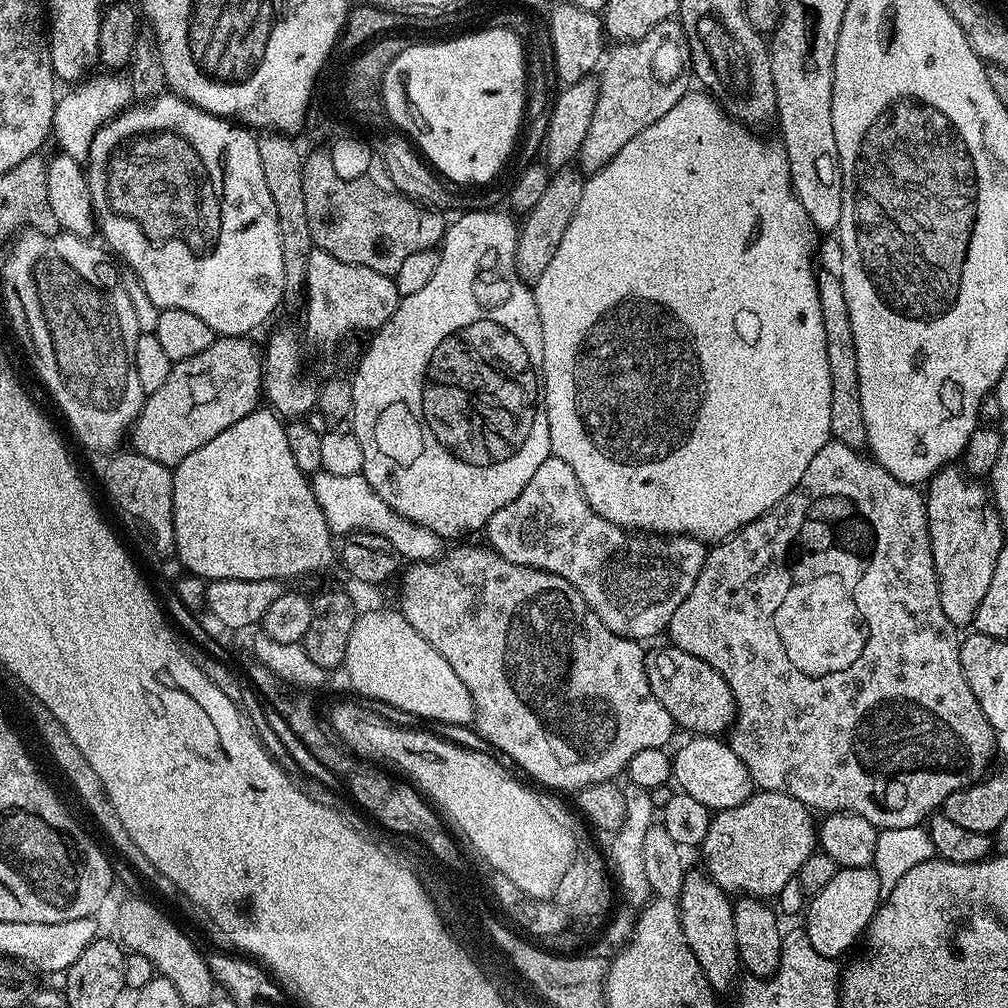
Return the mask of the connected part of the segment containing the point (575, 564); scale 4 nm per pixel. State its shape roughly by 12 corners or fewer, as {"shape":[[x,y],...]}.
{"shape":[[548,456],[487,547],[566,578],[611,632],[663,633],[709,554],[602,518]]}

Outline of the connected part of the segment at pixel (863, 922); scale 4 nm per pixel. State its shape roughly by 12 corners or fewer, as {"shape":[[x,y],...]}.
{"shape":[[837,867],[807,901],[810,946],[829,958],[867,933],[876,869]]}

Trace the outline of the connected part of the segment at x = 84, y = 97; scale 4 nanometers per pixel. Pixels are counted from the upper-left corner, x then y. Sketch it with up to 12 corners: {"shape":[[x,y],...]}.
{"shape":[[89,75],[56,101],[52,136],[88,159],[94,134],[134,100],[127,75]]}

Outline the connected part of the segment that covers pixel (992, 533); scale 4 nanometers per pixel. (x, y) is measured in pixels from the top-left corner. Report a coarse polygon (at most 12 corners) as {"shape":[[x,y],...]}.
{"shape":[[934,477],[942,614],[971,625],[1006,546],[989,493]]}

